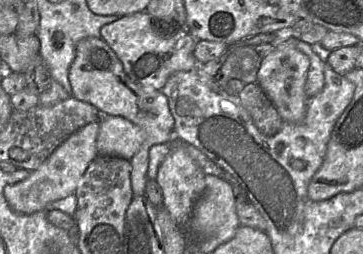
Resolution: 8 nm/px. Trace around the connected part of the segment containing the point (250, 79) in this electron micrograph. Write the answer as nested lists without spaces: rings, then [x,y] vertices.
[[[253,46],[235,47],[214,76],[216,83],[230,95],[238,96],[239,92],[225,88],[231,79],[243,81],[245,84],[257,82],[257,74],[261,66],[262,58]]]

